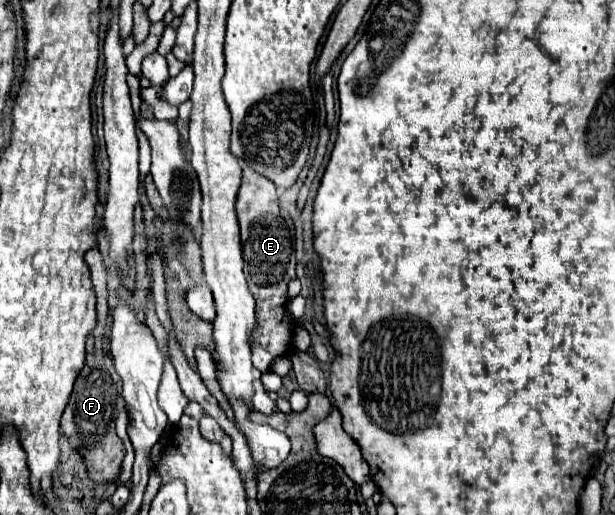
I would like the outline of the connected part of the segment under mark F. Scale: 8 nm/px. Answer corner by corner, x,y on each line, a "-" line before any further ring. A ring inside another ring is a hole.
92,248
86,252
86,262
90,266
94,290
98,296
98,304
96,304
98,326
92,332
94,346
86,354
86,366
78,374
74,390
66,404
66,410
62,414
60,430
68,438
70,446
82,456
86,470
88,470
88,478
94,484
108,484
108,482
116,482
118,472
120,472
120,462
126,454
120,438
116,436
116,430
114,430
116,418
118,418
120,410
124,410
122,380
118,378
112,360
102,352
102,334
104,334
104,328
108,326
108,306
106,306
108,294
106,294
106,272
104,272
104,264
102,264
102,256
100,256
98,248

